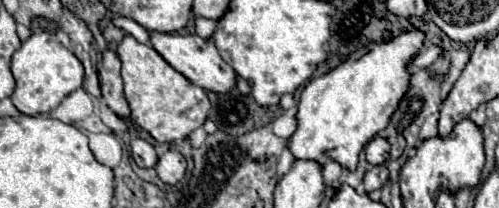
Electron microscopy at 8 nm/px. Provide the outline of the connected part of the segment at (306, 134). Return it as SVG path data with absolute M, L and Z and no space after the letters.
M416 28L408 30L406 34L400 34L394 38L394 42L380 42L370 44L358 52L354 52L346 62L336 66L332 72L310 80L298 100L298 112L296 112L296 132L288 138L288 150L296 160L314 160L320 166L324 166L328 160L338 162L346 170L356 170L358 154L362 148L374 138L376 132L384 130L390 122L390 116L398 108L398 102L404 98L408 90L408 62L410 58L424 46L424 34Z

